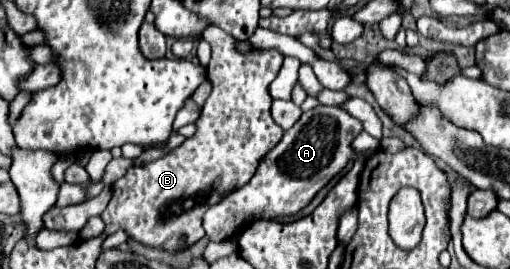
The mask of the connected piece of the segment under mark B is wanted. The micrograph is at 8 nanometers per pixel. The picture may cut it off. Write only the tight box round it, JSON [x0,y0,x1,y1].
[104,26,284,252]

